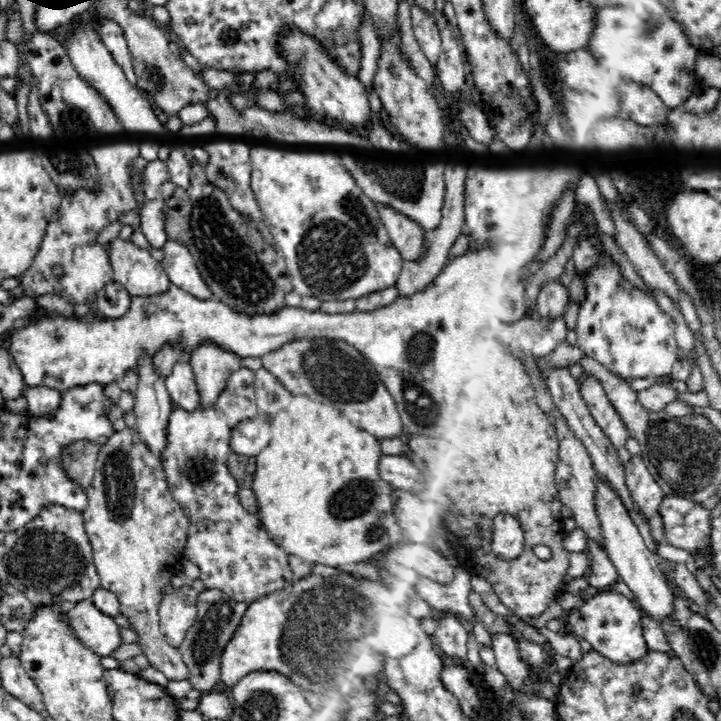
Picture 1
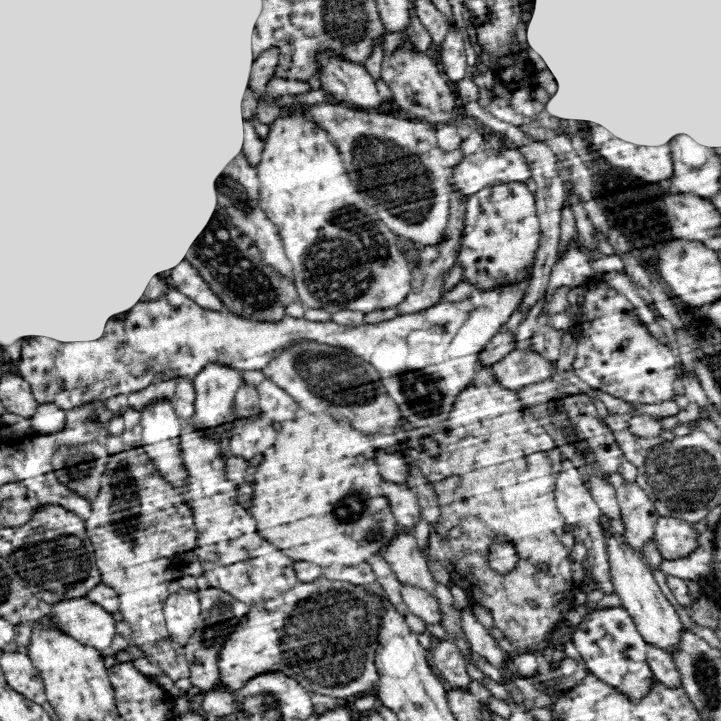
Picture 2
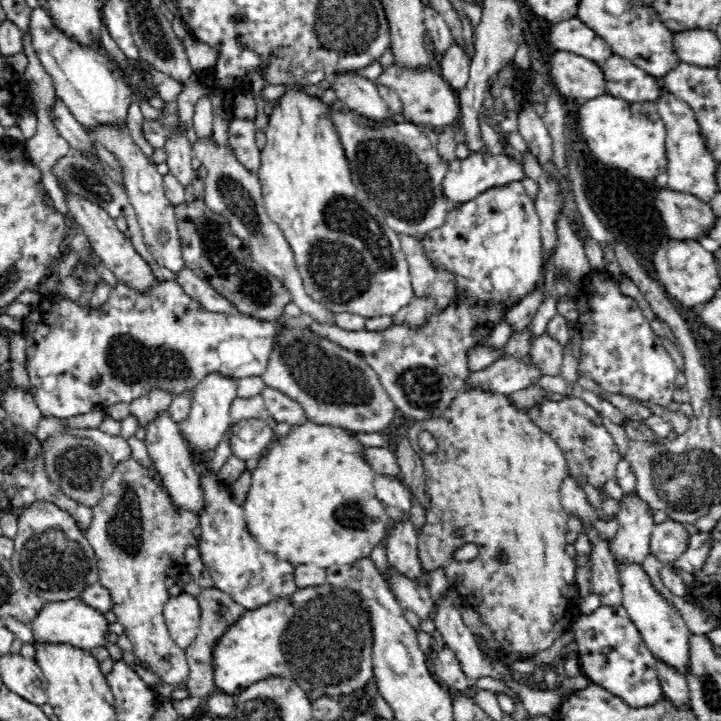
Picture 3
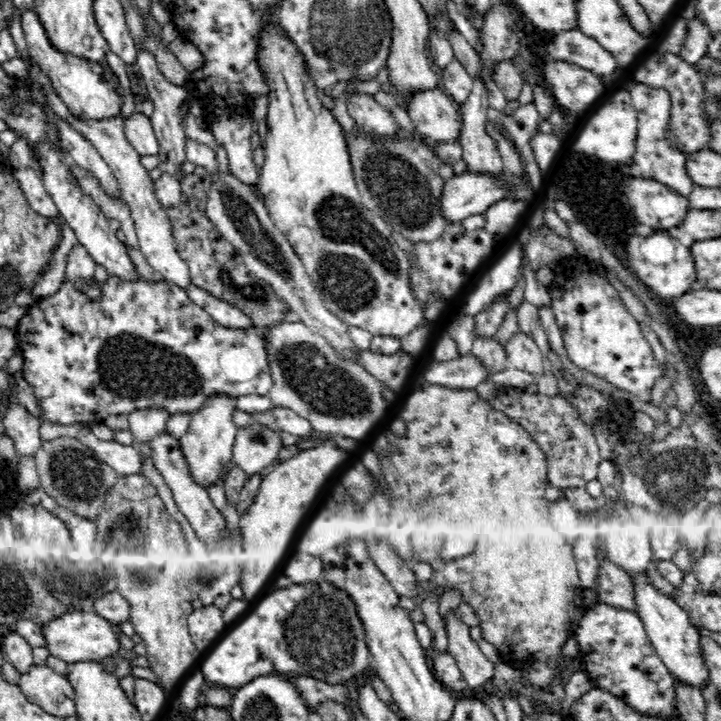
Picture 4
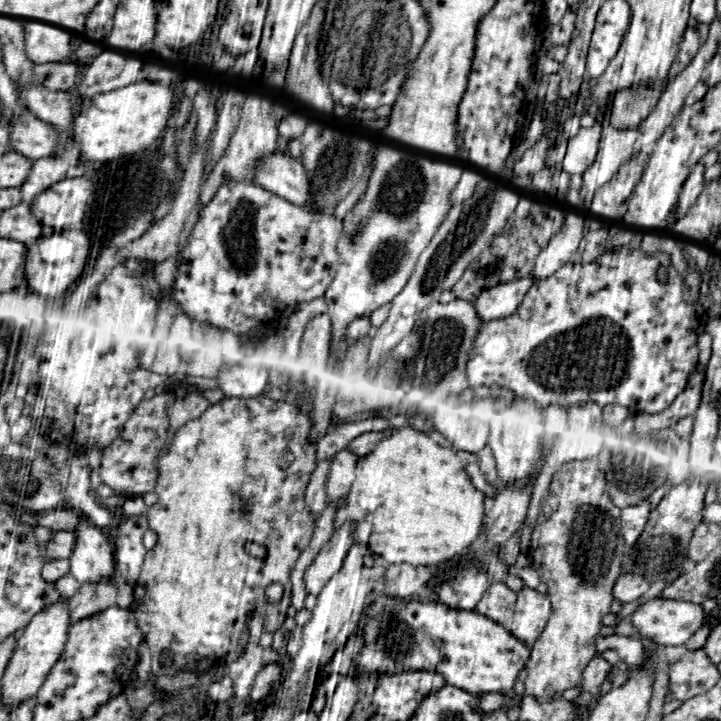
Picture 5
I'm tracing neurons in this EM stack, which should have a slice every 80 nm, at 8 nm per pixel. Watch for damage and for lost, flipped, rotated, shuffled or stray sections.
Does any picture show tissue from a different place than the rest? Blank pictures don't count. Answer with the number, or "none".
none

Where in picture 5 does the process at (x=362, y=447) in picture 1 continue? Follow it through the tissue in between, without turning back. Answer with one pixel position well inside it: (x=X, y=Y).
(x=412, y=503)

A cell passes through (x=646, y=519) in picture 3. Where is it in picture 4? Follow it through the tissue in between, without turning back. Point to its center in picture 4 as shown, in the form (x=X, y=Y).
(x=628, y=546)

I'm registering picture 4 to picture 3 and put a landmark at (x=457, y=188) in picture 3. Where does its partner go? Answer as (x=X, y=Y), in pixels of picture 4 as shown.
(x=462, y=199)

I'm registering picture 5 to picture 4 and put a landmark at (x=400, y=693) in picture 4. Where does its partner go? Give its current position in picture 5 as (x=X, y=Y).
(x=314, y=695)

